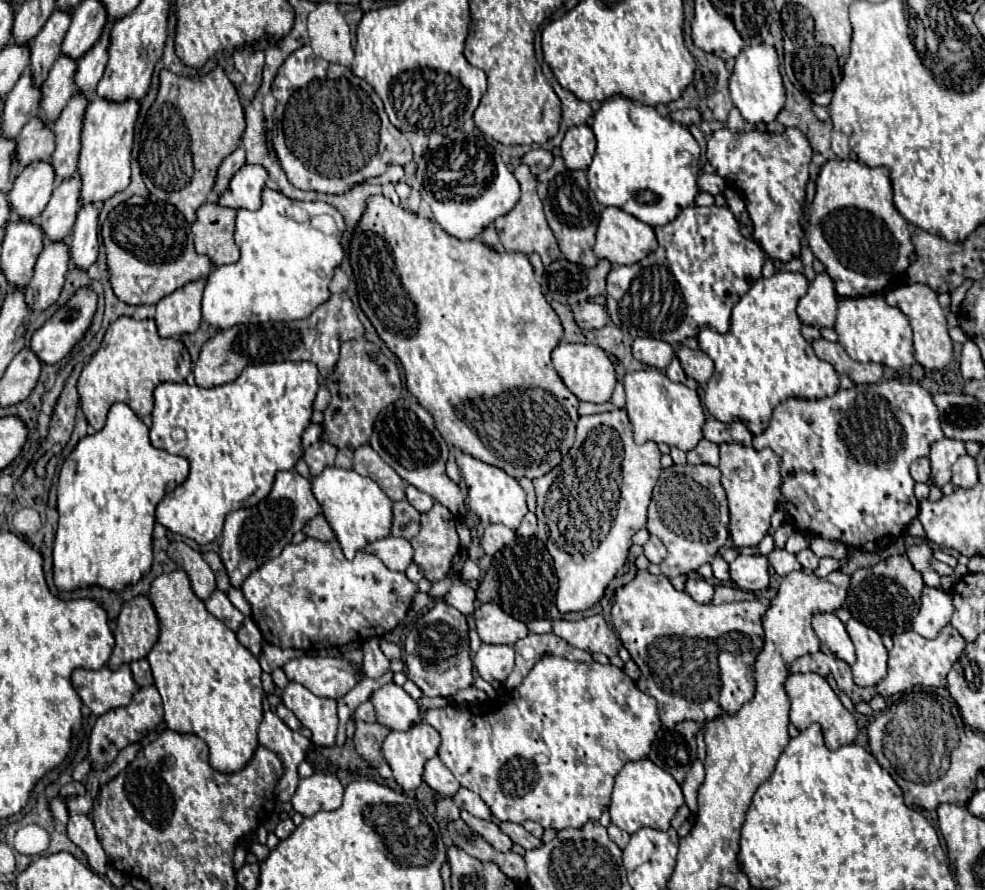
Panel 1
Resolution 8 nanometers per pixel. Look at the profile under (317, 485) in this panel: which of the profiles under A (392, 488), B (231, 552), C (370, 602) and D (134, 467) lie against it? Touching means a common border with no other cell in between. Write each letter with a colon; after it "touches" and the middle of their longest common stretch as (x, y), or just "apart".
A: touches (374, 482)
B: touches (314, 496)
C: touches (342, 551)
D: apart

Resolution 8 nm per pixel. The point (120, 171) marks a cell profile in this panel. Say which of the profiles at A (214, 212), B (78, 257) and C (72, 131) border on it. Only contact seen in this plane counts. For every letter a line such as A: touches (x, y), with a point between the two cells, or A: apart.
A: apart
B: touches (91, 203)
C: touches (79, 137)

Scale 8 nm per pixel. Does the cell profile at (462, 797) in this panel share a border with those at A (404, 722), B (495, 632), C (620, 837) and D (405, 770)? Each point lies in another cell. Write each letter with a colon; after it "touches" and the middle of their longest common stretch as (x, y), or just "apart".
A: apart
B: apart
C: apart
D: apart

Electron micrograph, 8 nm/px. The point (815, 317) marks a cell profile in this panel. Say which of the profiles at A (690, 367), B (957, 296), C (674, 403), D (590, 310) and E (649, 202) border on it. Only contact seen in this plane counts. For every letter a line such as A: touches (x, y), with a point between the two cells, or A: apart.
A: apart
B: apart
C: apart
D: apart
E: apart

